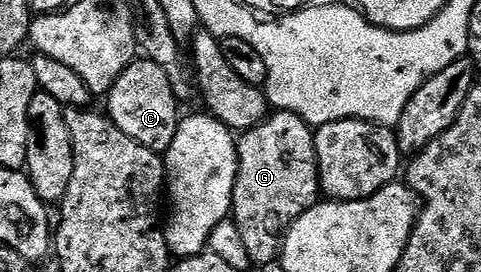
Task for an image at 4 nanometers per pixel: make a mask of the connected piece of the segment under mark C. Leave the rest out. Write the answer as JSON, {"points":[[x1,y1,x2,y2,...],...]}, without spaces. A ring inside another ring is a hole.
{"points":[[141,57,126,69,107,93,109,119,119,130,127,133,139,145,158,153,165,153,175,137,179,114,179,100,171,89,167,73,155,61]]}

